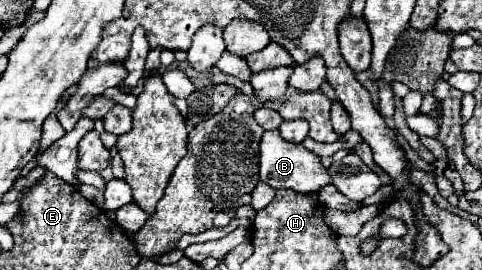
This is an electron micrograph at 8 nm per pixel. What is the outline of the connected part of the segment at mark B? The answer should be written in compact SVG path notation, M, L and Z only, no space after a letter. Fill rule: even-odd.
M277 131L263 133L259 177L263 183L271 185L273 189L293 189L293 191L303 193L303 195L319 193L323 187L331 185L331 175L321 165L321 159L315 153L307 151L303 145L295 145L295 143L281 139L281 135Z

